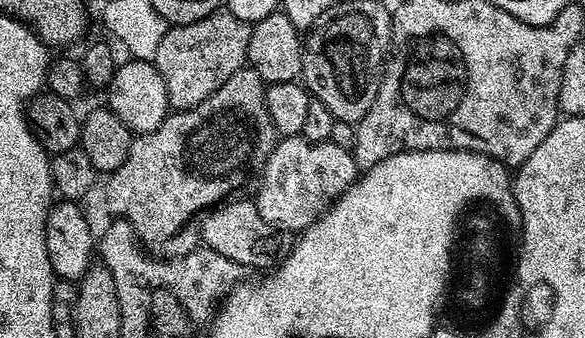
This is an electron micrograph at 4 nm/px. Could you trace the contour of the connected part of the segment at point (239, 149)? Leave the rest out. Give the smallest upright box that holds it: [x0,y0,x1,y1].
[104,67,278,245]

